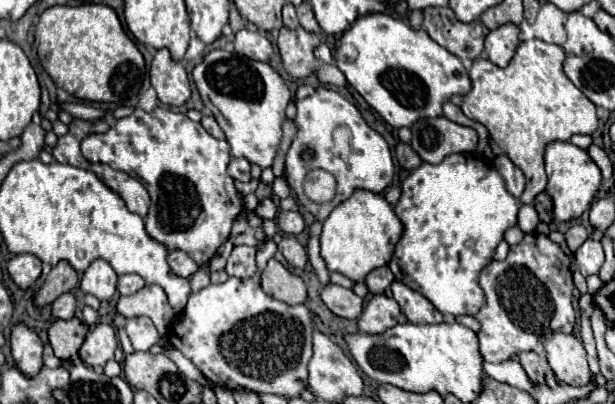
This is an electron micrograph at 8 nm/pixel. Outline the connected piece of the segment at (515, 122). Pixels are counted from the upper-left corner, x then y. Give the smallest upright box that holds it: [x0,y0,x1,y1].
[461,40,599,204]

